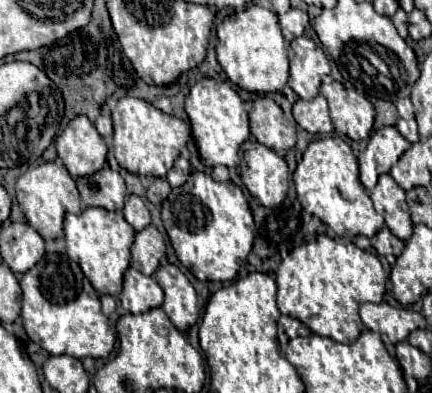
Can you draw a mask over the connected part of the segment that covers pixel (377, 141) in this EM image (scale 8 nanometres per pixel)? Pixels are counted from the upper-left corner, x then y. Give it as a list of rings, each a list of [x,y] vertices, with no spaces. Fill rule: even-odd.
[[[380,127],[368,141],[368,147],[360,153],[360,181],[372,191],[382,173],[390,173],[392,165],[410,147],[410,143],[398,133],[396,127]]]

